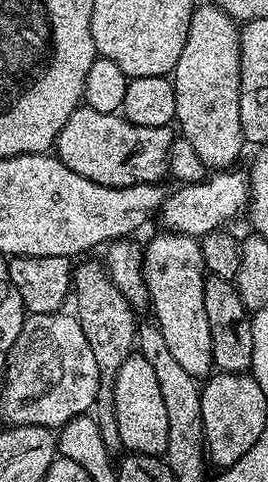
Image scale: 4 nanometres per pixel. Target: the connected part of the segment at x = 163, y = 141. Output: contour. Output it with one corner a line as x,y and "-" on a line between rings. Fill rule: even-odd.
79,107
71,115
71,119
67,119
67,123
63,123
63,131
59,131
55,156
67,167
71,167
71,171
79,171
79,175
83,175
83,179
91,179
95,183
107,187
127,187
152,181
160,182
161,176
163,178
166,176
169,168
169,152
174,139
174,130
168,125
139,127
117,113
104,113
88,107

